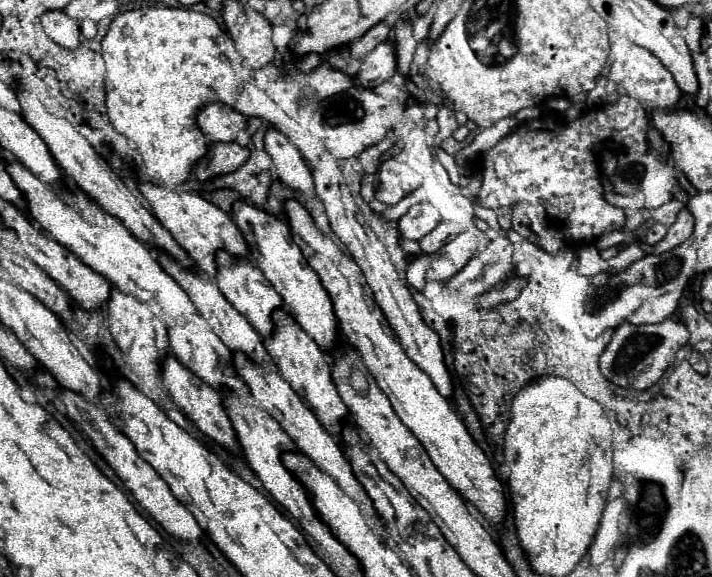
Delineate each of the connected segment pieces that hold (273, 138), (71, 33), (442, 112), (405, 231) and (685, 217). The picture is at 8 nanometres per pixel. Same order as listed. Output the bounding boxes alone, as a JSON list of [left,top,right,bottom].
[[265,125,315,197],[41,9,79,47],[437,107,459,139],[397,201,441,239],[653,205,695,253]]

